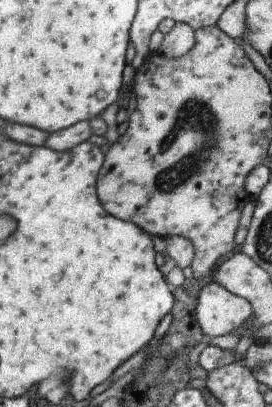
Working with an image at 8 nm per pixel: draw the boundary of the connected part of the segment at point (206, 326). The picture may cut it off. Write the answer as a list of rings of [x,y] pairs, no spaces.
[[[214,281],[205,284],[196,298],[196,319],[206,337],[223,336],[237,330],[252,313],[248,300]]]

